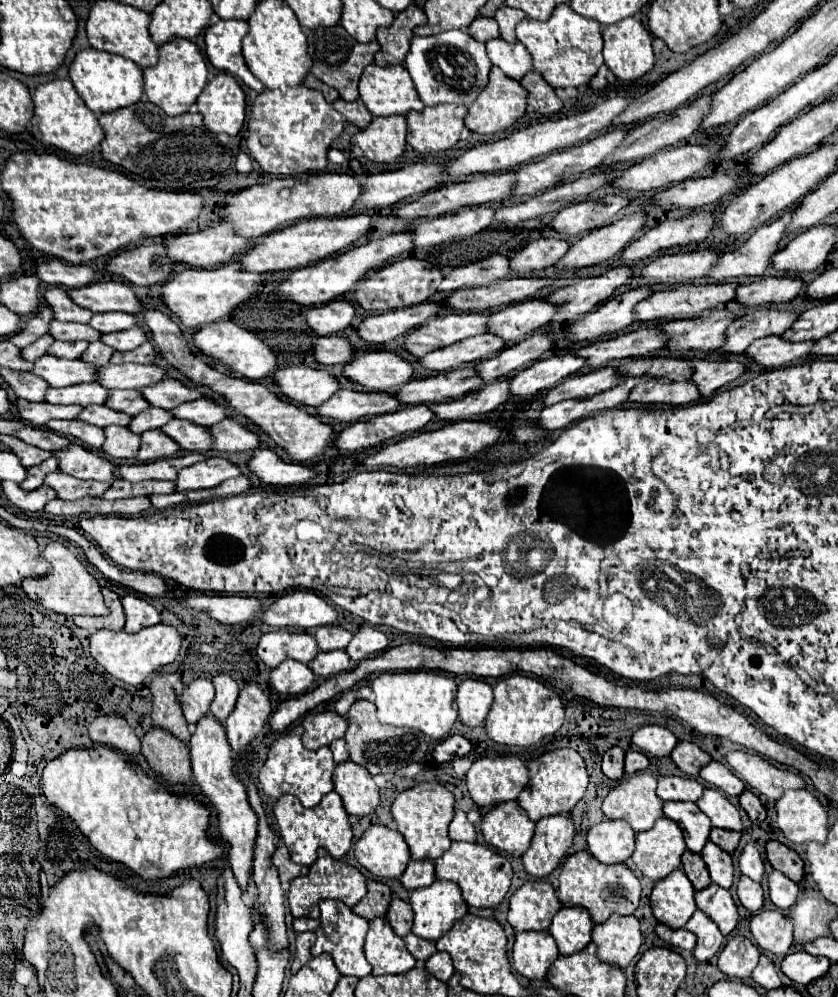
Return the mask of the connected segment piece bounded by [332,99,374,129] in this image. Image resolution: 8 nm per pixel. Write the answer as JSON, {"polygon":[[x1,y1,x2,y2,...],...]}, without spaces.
{"polygon":[[336,99,332,105,334,105,334,109,336,109,338,113,344,115,344,119,346,119,348,123,356,125,358,129,366,129,366,127,370,125,370,121,374,119,372,113,366,109,366,105,364,105,360,99,354,101,354,103,348,103,348,101,344,101,344,99]]}

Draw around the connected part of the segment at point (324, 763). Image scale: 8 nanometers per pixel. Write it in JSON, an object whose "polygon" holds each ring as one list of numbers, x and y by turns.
{"polygon":[[296,725,288,735,280,737,272,743,272,747,268,751,268,759,258,773,258,781,262,785,262,791,272,799,280,799,282,795,290,793,290,795,296,795,304,807,316,807,320,803,320,799,334,789,334,783,332,783,334,767,336,767,336,763,348,761,348,749,346,749,346,741,338,739,330,747,320,747,316,751,308,751,302,745,300,737,302,737,302,725]]}

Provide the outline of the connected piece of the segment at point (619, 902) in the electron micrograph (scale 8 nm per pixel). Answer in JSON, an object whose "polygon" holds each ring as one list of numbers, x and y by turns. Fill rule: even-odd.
{"polygon":[[578,851,570,855,560,871,558,897,566,907,584,907,588,909,594,923,604,923,612,913,632,915,640,903,640,881,626,865,604,865,594,859,588,851]]}

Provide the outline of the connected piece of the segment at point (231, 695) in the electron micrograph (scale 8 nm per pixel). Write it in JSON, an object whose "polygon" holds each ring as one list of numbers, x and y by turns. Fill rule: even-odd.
{"polygon":[[216,675,212,679,212,683,216,687,216,697,210,703,210,713,218,721,224,721,232,713,232,709,236,705,240,687,238,687,238,683,230,675]]}

